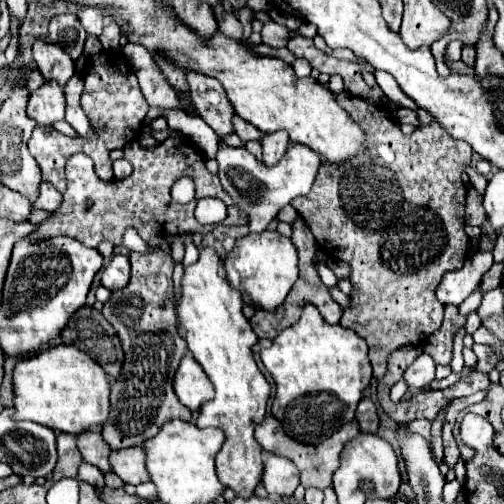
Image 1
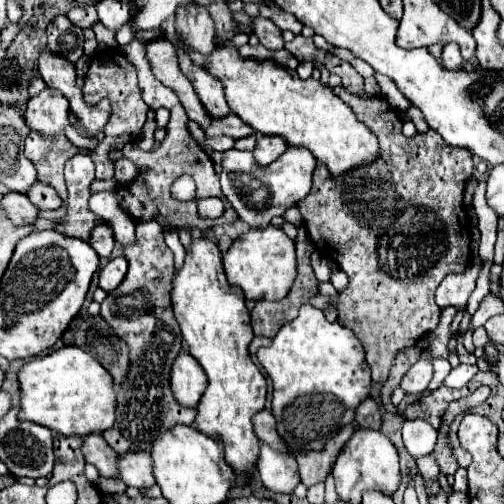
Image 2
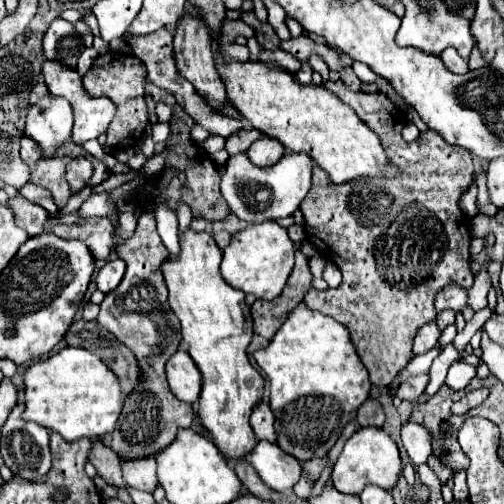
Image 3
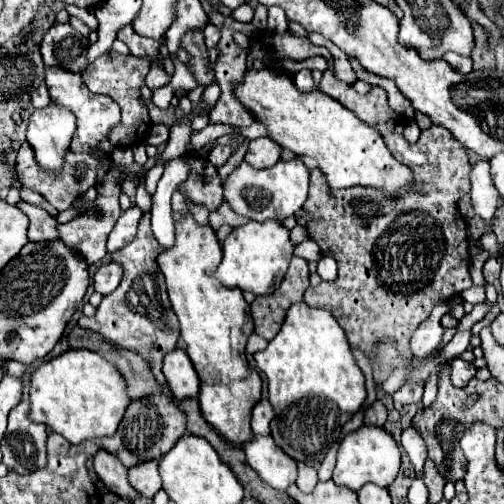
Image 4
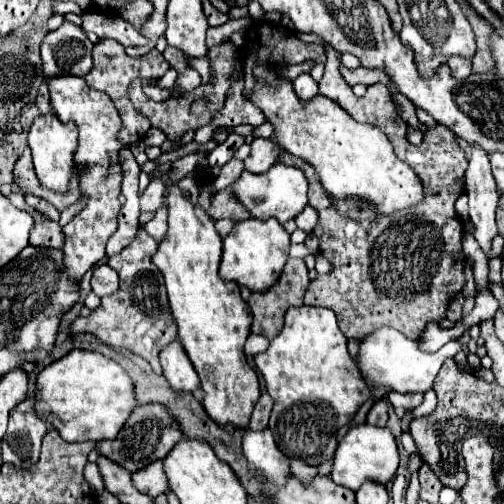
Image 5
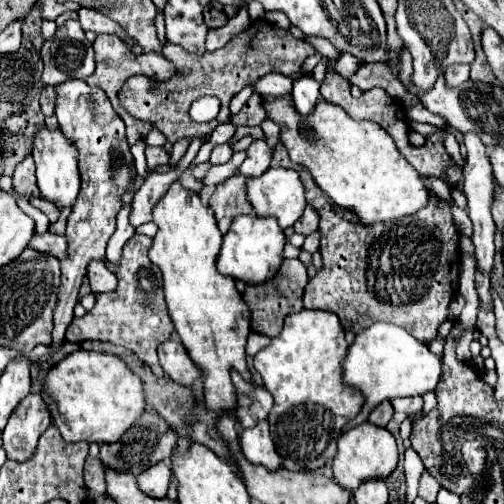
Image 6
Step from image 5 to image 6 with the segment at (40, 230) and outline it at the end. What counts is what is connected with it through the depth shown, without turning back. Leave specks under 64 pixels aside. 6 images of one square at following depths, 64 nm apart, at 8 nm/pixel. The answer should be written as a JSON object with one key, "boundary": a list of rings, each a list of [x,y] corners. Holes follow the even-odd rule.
{"boundary":[[[46,232],[42,236],[32,236],[30,248],[44,252],[44,254],[52,254],[52,256],[56,256],[56,260],[62,262],[66,258],[66,252],[68,252],[68,242],[66,242],[64,236]]]}

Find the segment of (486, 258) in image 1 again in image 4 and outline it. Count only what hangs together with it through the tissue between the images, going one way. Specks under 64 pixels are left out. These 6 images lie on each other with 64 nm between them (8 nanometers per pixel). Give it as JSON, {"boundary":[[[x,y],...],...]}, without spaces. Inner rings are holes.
{"boundary":[[[460,296],[452,298],[450,302],[444,302],[444,304],[436,306],[436,308],[432,310],[430,318],[424,320],[422,326],[414,332],[412,342],[410,342],[410,348],[412,348],[414,356],[423,358],[438,348],[438,344],[442,342],[442,334],[444,334],[444,328],[442,328],[442,324],[440,324],[440,318],[450,310],[450,304],[452,304],[454,300],[460,300]]]}

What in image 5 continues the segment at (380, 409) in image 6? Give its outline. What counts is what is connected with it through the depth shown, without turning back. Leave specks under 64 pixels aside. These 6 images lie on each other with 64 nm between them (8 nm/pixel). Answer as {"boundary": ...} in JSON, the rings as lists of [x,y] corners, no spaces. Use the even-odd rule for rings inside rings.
{"boundary":[[[376,400],[368,412],[366,422],[374,426],[386,426],[386,420],[388,420],[388,404],[384,400]]]}

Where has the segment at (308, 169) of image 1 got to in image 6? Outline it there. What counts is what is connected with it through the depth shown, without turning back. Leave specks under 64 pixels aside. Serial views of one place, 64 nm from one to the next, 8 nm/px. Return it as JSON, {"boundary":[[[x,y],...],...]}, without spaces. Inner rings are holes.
{"boundary":[[[270,166],[262,176],[248,178],[248,200],[256,216],[274,216],[282,230],[294,226],[306,208],[304,188],[290,168]]]}

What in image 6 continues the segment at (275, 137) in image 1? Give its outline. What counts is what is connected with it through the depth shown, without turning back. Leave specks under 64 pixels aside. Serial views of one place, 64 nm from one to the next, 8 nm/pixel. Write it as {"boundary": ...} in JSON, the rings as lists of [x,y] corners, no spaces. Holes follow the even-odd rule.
{"boundary":[[[254,140],[250,144],[250,148],[246,150],[246,160],[242,162],[242,166],[238,170],[240,170],[240,174],[254,178],[254,176],[264,174],[268,170],[270,162],[272,162],[272,148],[264,140]]]}

